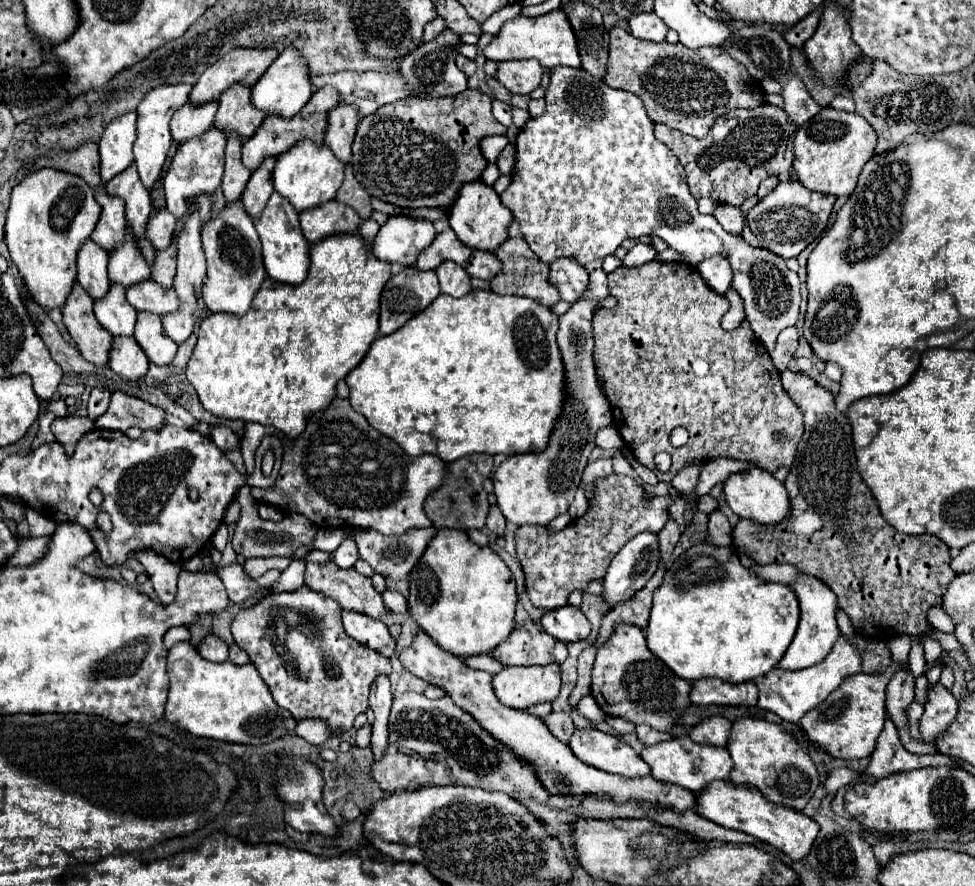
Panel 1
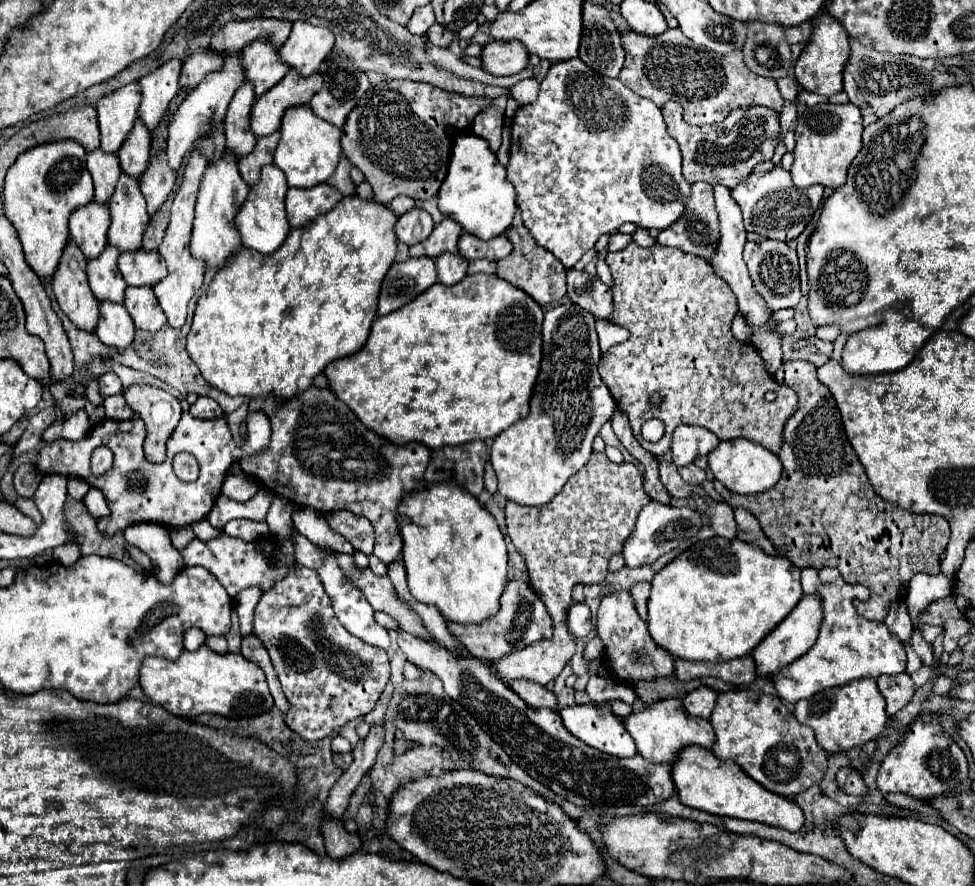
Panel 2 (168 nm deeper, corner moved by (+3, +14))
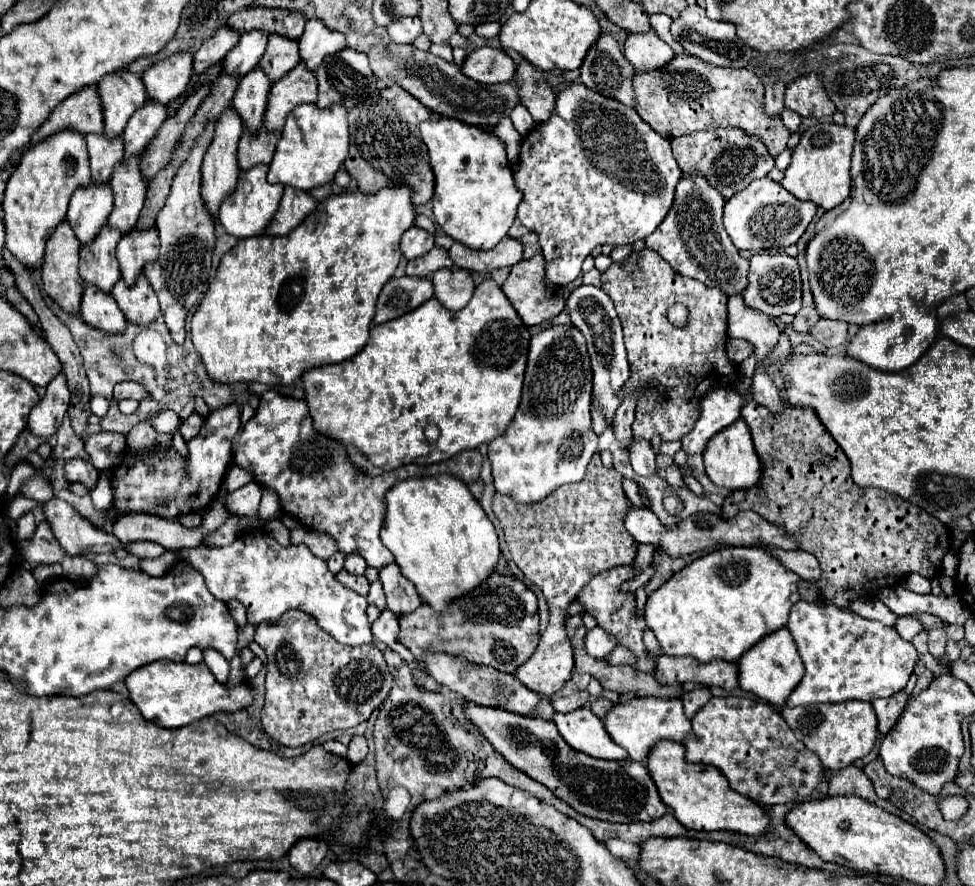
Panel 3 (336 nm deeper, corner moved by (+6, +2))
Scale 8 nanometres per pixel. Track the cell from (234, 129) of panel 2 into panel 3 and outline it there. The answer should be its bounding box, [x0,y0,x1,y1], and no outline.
[231,68,271,132]

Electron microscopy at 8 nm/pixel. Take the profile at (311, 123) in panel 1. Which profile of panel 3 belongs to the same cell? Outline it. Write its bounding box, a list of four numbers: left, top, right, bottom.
[263,62,317,130]

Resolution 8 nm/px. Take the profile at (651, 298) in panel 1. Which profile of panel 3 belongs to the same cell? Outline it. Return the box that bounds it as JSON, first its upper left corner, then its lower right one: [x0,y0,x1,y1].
[603,250,741,442]

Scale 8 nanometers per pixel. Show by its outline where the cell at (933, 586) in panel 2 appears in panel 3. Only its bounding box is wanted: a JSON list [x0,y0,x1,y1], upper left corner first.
[903,574,931,594]

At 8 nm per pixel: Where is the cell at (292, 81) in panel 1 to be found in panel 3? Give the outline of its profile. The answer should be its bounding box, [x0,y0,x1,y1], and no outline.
[299,20,345,70]

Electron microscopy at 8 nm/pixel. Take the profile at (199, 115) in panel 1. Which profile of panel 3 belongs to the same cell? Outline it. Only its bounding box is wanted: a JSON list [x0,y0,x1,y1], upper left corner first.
[193,26,239,72]

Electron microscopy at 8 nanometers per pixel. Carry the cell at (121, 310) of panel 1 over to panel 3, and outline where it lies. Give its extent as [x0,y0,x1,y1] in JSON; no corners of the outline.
[79,226,121,294]

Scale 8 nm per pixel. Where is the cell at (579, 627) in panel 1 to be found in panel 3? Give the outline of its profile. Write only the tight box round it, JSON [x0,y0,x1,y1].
[585,626,617,658]

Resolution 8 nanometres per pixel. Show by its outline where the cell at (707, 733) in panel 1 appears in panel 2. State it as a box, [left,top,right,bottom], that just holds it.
[682,686,716,718]

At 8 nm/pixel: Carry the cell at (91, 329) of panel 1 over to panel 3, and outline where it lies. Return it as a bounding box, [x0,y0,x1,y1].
[41,222,83,314]

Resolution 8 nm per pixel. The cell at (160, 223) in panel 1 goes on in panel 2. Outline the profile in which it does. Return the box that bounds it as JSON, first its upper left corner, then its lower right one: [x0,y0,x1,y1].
[140,152,176,216]

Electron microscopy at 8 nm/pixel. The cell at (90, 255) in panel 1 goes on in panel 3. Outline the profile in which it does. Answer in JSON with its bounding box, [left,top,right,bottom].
[67,184,113,246]

